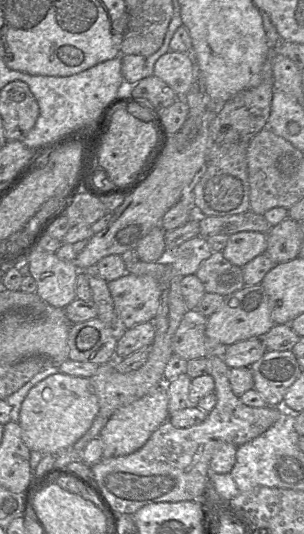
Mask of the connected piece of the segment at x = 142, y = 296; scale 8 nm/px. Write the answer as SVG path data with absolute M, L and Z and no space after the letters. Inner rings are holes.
M126 273L118 279L109 281L107 286L113 299L114 311L123 327L130 329L141 323L153 323L161 297L158 280L151 276Z

